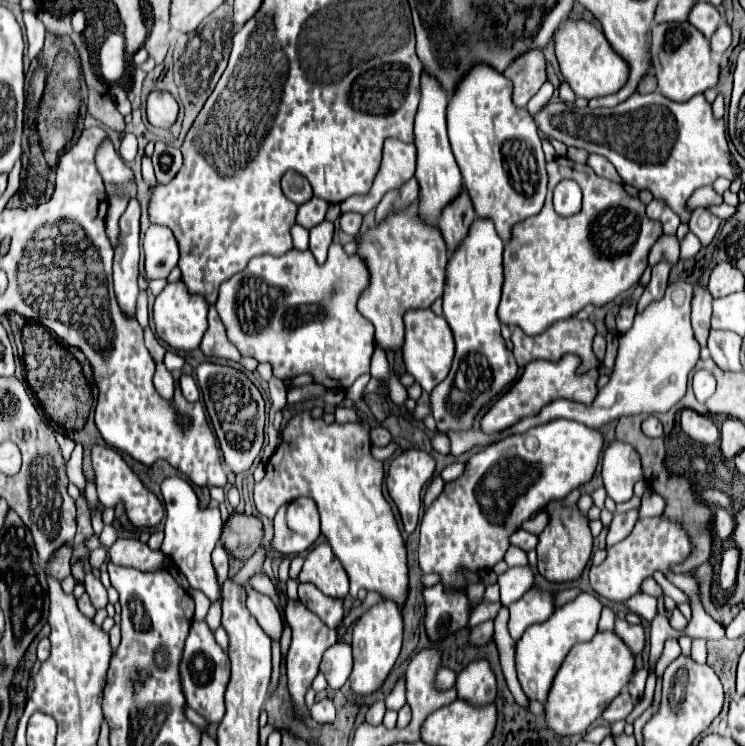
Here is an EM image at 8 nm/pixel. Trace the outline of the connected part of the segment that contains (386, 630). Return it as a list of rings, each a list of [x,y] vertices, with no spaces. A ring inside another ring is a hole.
[[[378,602],[364,612],[352,628],[352,656],[354,668],[350,672],[350,690],[358,696],[368,696],[382,688],[388,674],[392,672],[396,658],[402,648],[402,614],[394,602]]]

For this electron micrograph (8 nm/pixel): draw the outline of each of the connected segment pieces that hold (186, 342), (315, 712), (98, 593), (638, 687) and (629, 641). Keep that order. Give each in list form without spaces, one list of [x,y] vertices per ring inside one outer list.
[[[182,280],[166,284],[166,288],[154,300],[154,322],[156,334],[174,350],[194,350],[198,348],[198,340],[202,340],[206,332],[206,316],[208,316],[208,302],[202,296],[190,294]]]
[[[326,698],[326,700],[316,702],[316,704],[310,708],[310,714],[312,714],[312,720],[314,720],[316,724],[332,724],[332,722],[334,722],[336,708],[334,708],[332,700]]]
[[[88,572],[86,574],[86,580],[84,580],[84,586],[86,586],[86,594],[90,596],[90,602],[96,610],[104,608],[108,604],[108,596],[106,596],[106,588],[102,586],[102,582],[92,574]]]
[[[640,668],[640,670],[634,670],[630,682],[628,682],[628,692],[632,698],[638,698],[642,692],[644,692],[644,682],[646,682],[646,668]]]
[[[616,618],[614,632],[634,654],[642,652],[642,648],[644,648],[644,628],[640,624],[632,626],[624,618]]]

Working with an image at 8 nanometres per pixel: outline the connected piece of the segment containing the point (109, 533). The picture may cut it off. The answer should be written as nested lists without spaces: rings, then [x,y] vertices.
[[[104,524],[104,530],[100,532],[99,539],[104,546],[112,546],[118,540],[118,530],[114,528],[114,524]]]

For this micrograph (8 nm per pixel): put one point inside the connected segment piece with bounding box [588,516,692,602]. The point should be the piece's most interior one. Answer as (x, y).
(655, 543)

